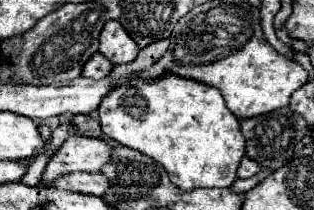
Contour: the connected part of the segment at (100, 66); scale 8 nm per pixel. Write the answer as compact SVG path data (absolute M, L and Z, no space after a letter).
M96 52L96 54L90 56L90 60L84 64L82 76L84 76L84 78L94 78L94 80L98 80L98 78L106 78L110 70L112 70L112 64L110 64L102 54Z

